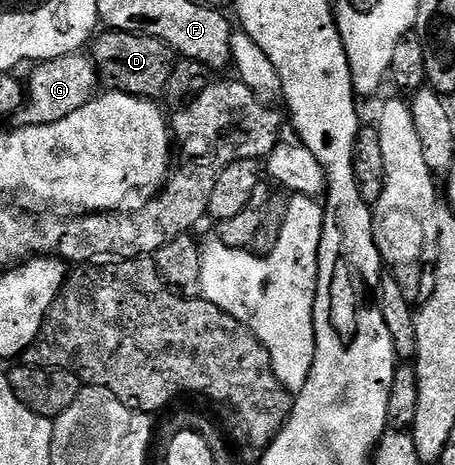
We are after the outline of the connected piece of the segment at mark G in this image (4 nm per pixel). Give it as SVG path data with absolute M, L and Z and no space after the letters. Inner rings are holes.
M80 51L68 53L53 61L41 61L33 69L36 70L29 75L28 81L26 77L26 100L18 113L19 124L24 127L58 123L58 119L66 119L66 115L74 115L78 107L82 107L97 96L96 85L101 84L95 61L91 56Z

